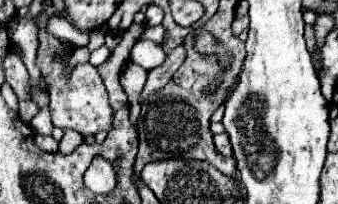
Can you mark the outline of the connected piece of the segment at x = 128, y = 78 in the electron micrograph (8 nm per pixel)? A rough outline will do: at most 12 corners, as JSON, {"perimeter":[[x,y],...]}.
{"perimeter":[[126,63],[120,83],[130,101],[130,121],[136,129],[139,96],[148,71]]}

